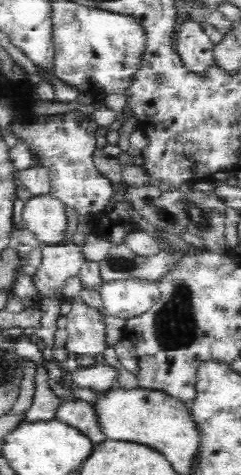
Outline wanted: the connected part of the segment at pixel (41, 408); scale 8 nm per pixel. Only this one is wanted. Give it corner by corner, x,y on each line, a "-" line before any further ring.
39,364
36,370
36,393
33,404
26,414
27,423
50,421
57,418
57,411
64,401
51,389
51,380
45,364

